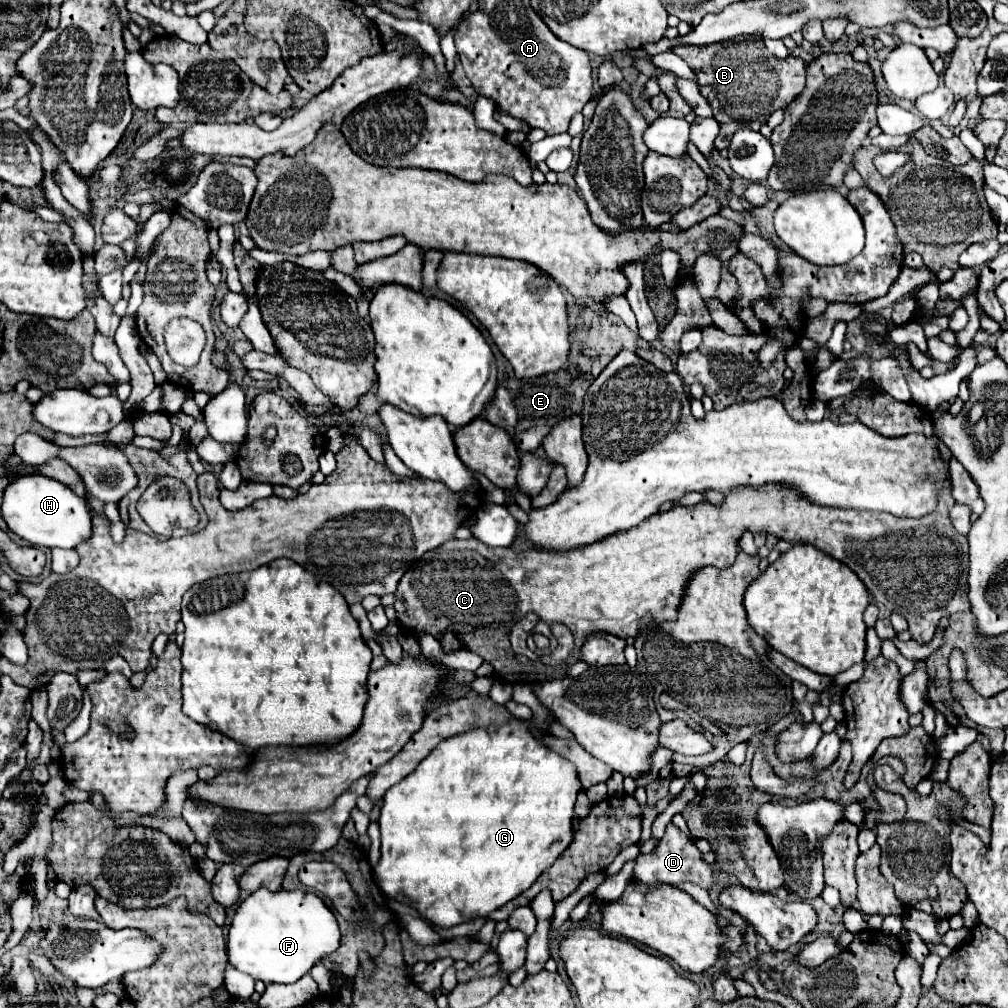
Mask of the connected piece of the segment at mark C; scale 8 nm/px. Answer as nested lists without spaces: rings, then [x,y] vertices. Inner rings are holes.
[[[950,483],[946,491],[942,491],[938,511],[922,519],[900,519],[874,511],[834,511],[832,507],[814,507],[812,503],[802,503],[798,495],[790,495],[790,491],[778,491],[778,487],[774,487],[774,491],[732,491],[730,495],[726,495],[722,507],[716,507],[712,503],[684,507],[676,503],[670,511],[656,513],[654,517],[642,521],[630,531],[618,531],[592,545],[582,545],[570,551],[526,549],[522,553],[514,553],[510,547],[486,547],[474,537],[468,541],[452,539],[438,549],[436,559],[420,559],[410,565],[394,593],[394,609],[402,623],[402,633],[412,633],[414,637],[430,633],[432,637],[440,639],[442,633],[450,631],[460,639],[466,651],[478,653],[486,663],[494,667],[494,673],[500,675],[500,679],[504,679],[506,683],[538,683],[538,677],[554,679],[562,677],[564,671],[558,673],[560,667],[546,667],[538,661],[530,661],[528,657],[514,655],[508,635],[510,629],[528,613],[538,615],[538,623],[548,623],[548,629],[534,628],[530,635],[536,633],[548,637],[552,650],[558,644],[549,630],[551,623],[564,623],[576,633],[576,623],[580,619],[602,619],[604,633],[614,633],[622,639],[636,637],[636,629],[644,621],[662,623],[666,619],[674,619],[678,603],[682,599],[682,591],[686,587],[686,579],[690,579],[692,571],[704,565],[714,565],[720,569],[728,567],[736,559],[738,539],[744,531],[766,531],[790,543],[810,543],[826,555],[848,565],[862,579],[862,583],[868,587],[878,603],[906,617],[914,641],[928,643],[934,635],[934,627],[938,627],[944,615],[970,611],[970,601],[966,597],[968,541],[952,527],[948,515],[950,505],[954,505],[954,499],[950,495]]]

